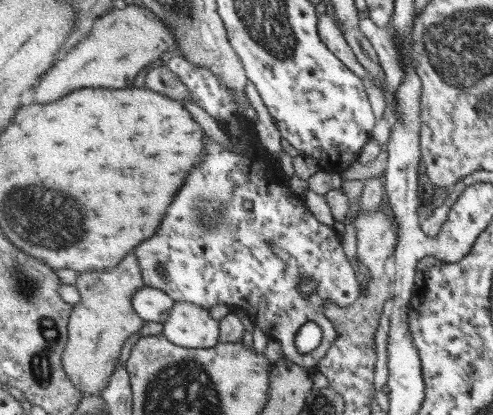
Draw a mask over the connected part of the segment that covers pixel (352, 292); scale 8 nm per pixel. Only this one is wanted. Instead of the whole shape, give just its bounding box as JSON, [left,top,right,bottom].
[134,54,362,372]

